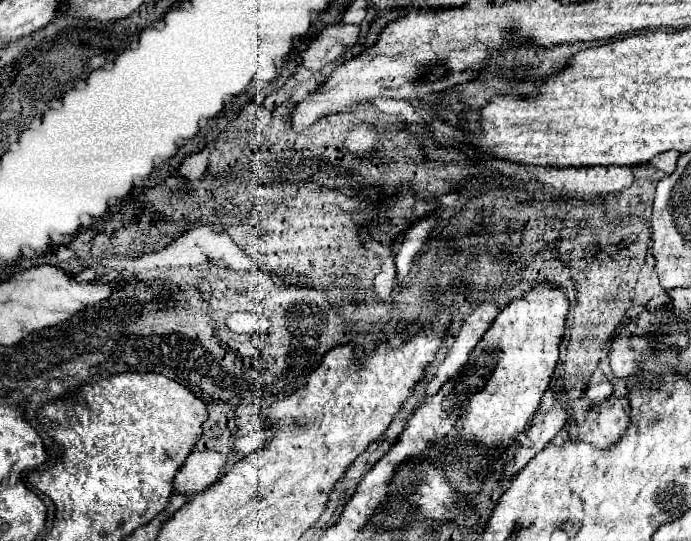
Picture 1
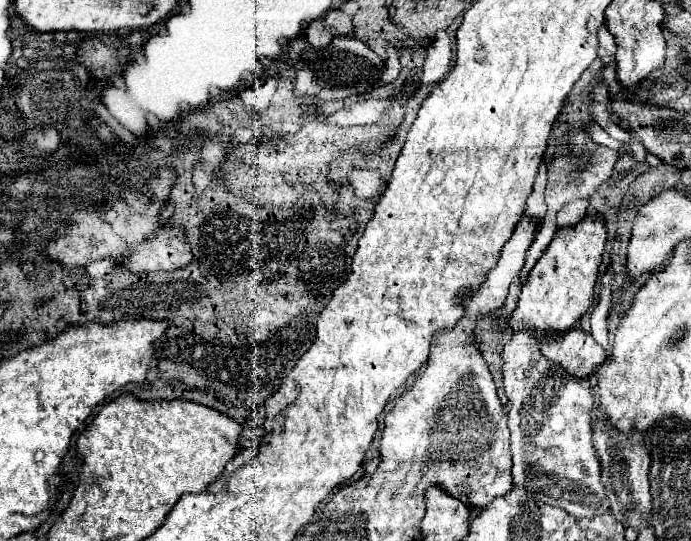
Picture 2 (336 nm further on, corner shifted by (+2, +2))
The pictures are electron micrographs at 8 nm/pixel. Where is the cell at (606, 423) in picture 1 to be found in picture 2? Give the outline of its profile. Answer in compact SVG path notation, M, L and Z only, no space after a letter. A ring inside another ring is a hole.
M581 328L569 330L555 344L543 344L541 352L549 362L557 362L571 378L587 378L607 360L607 352Z

